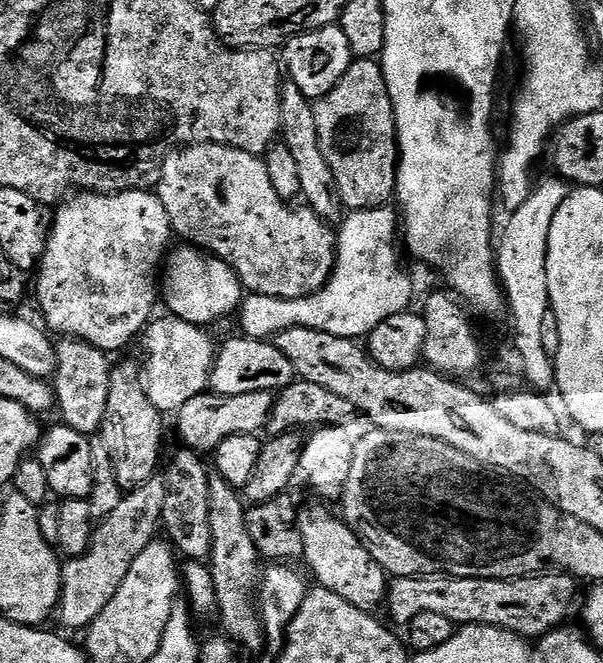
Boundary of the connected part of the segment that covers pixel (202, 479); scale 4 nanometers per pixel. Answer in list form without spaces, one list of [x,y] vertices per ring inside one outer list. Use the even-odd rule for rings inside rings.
[[[180,448],[162,472],[164,485],[168,487],[166,502],[162,506],[162,524],[168,528],[167,539],[184,560],[207,561],[212,555],[210,532],[209,471],[204,470],[203,460],[192,449]]]

